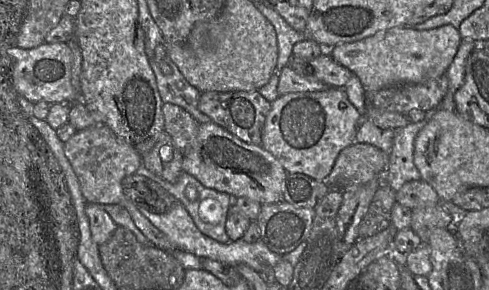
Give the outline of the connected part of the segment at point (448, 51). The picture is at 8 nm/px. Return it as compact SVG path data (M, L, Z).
M452 25L429 30L401 26L379 31L359 41L338 44L325 52L356 74L365 91L372 92L394 84L420 83L440 77L452 64L461 42L459 30Z

